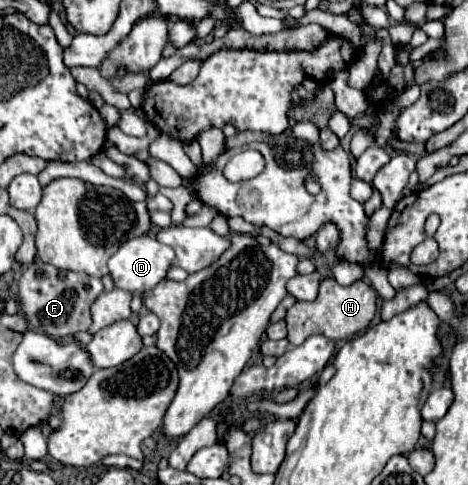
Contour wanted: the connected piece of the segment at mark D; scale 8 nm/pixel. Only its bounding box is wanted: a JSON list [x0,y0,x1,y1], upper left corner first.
[108,235,174,293]

